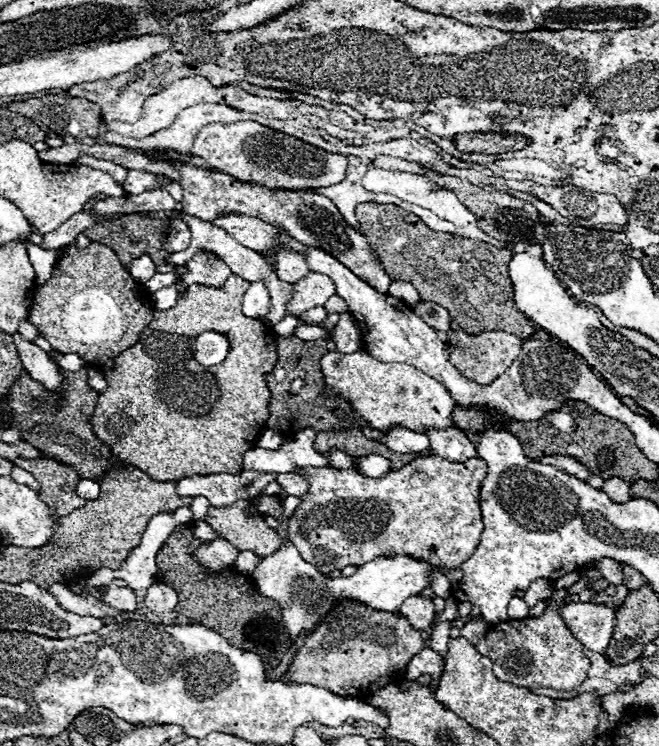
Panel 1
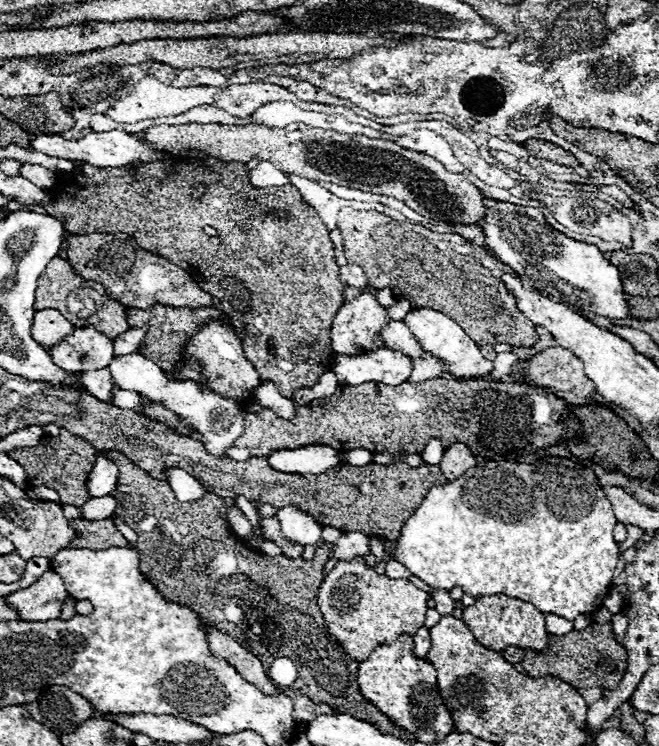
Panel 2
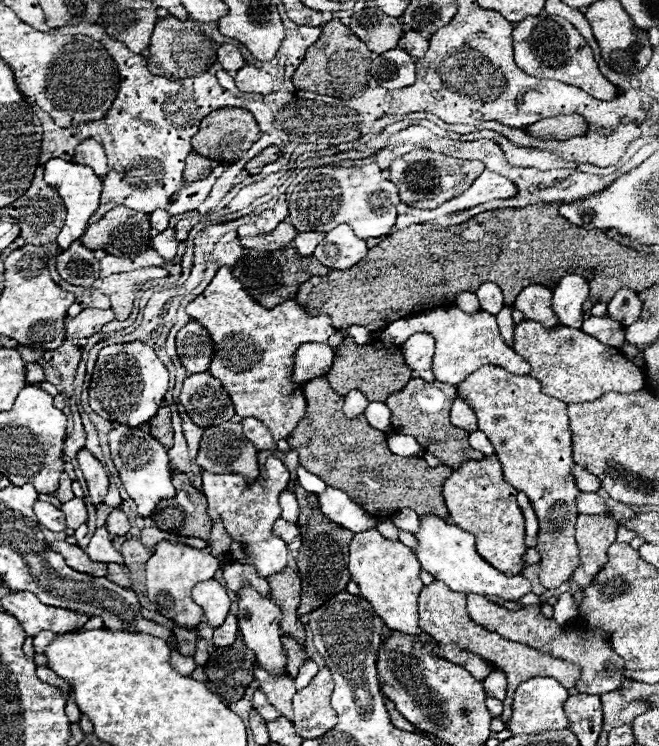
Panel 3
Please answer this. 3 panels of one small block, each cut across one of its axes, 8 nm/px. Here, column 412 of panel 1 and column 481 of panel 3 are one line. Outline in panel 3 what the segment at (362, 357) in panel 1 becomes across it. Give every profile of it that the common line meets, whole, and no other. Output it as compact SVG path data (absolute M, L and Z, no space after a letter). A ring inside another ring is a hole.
M498 366L478 368L472 376L468 376L464 382L458 384L458 394L460 398L468 402L468 406L478 416L478 430L482 430L492 442L504 470L504 480L512 484L518 492L524 492L530 498L532 508L538 516L538 524L540 524L538 542L534 546L540 552L540 574L538 574L540 584L544 588L558 588L560 584L568 582L572 574L576 572L576 568L580 566L580 552L574 538L576 516L578 516L576 496L580 490L576 488L572 472L570 472L574 460L572 460L572 442L570 442L570 430L568 430L566 404L542 394L538 380L530 376L508 374L506 370Z

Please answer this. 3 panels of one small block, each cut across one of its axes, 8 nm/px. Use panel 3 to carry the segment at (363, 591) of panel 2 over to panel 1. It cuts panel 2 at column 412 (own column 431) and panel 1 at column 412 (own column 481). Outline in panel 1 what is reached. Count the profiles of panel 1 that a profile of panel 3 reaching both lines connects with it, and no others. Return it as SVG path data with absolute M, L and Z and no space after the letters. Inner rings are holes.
M340 600L336 608L316 626L312 634L308 634L304 646L294 656L290 670L286 672L286 682L300 682L326 688L338 696L370 696L374 690L384 684L402 680L406 666L414 654L418 654L424 646L424 640L412 624L404 616L396 616L392 612L372 612L372 608L364 608L364 604L356 604L356 600Z

